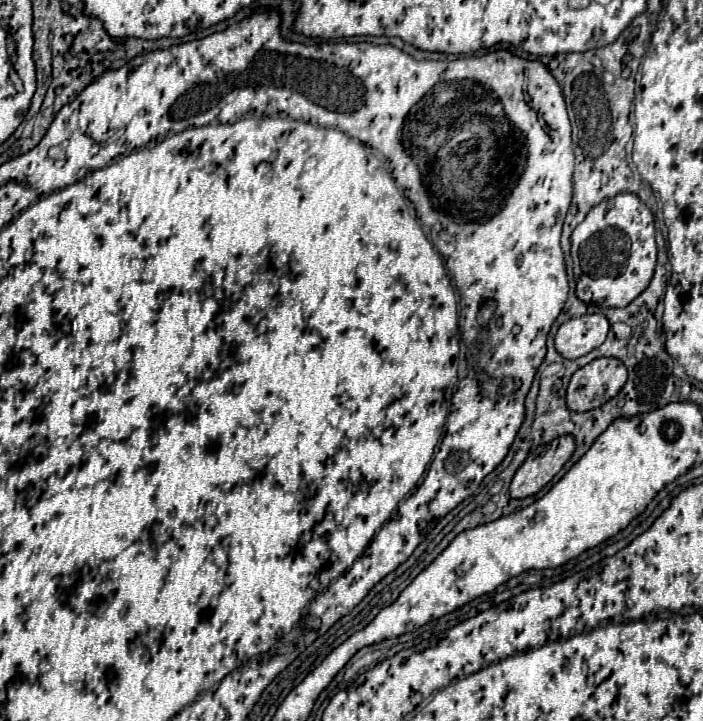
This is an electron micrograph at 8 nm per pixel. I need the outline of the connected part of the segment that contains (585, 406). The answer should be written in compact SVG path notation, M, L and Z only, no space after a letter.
M598 357L572 375L566 389L566 405L570 411L596 409L612 399L624 383L624 363L614 357Z

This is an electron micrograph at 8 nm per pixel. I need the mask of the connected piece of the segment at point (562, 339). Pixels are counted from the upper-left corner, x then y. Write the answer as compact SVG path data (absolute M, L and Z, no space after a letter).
M592 313L584 317L574 317L558 327L554 337L556 351L564 359L578 359L602 345L608 329L610 323L604 315Z

